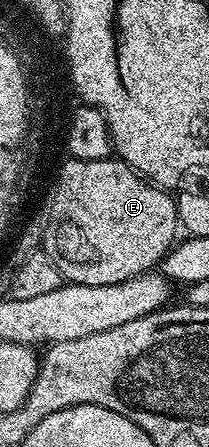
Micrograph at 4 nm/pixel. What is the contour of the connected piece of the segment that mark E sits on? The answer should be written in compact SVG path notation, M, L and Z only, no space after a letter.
M115 156L70 160L58 167L65 180L65 188L54 200L52 225L44 240L42 249L58 264L60 274L69 283L77 282L87 286L122 284L140 274L155 271L164 261L177 241L178 219L176 198L167 189L161 188L136 173L131 166Z

